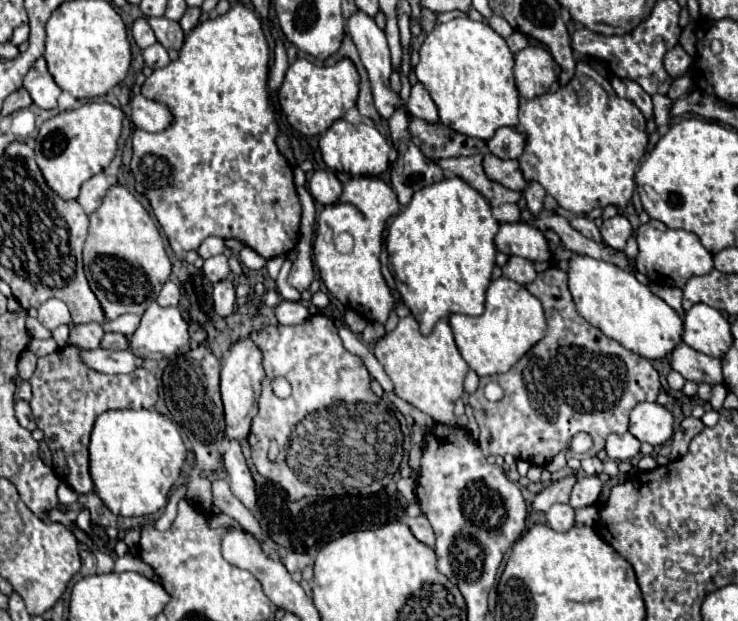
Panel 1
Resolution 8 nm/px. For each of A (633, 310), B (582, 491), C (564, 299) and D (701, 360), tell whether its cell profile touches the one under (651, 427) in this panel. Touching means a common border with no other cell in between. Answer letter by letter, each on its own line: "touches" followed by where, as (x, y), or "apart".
A: apart
B: apart
C: touches (633, 408)
D: apart

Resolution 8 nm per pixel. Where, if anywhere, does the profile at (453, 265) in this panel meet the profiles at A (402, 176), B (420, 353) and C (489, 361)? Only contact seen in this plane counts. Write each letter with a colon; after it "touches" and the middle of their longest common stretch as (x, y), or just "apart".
A: touches (422, 188)
B: touches (418, 325)
C: touches (474, 315)

